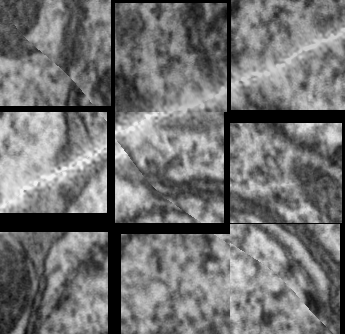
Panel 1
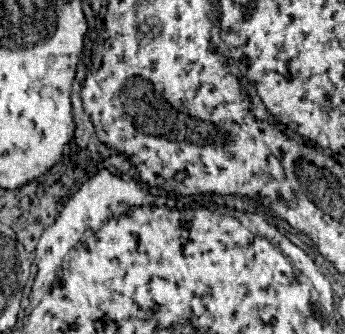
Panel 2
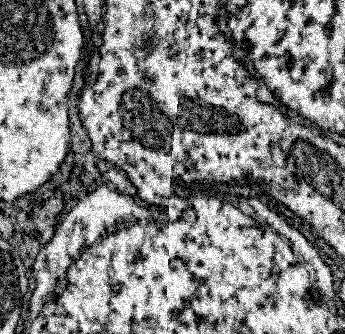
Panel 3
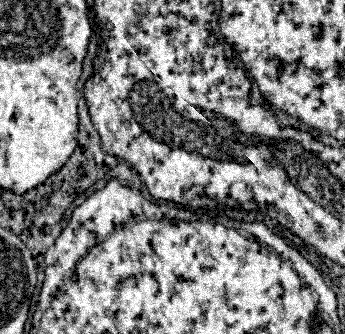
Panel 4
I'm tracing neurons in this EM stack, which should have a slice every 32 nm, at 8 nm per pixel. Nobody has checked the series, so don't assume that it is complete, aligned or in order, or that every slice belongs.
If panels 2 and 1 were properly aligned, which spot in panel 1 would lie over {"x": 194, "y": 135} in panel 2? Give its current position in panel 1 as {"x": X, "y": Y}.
{"x": 187, "y": 120}

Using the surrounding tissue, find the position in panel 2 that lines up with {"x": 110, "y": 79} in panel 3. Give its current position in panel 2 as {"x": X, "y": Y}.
{"x": 112, "y": 64}

